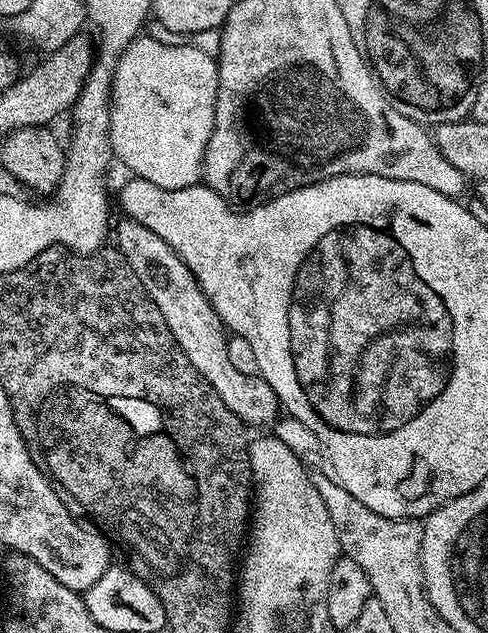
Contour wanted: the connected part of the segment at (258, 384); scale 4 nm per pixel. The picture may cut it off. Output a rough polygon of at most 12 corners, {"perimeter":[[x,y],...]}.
{"perimeter":[[120,219],[119,253],[177,346],[252,429],[274,425],[273,386],[229,362],[223,320],[153,230]]}

